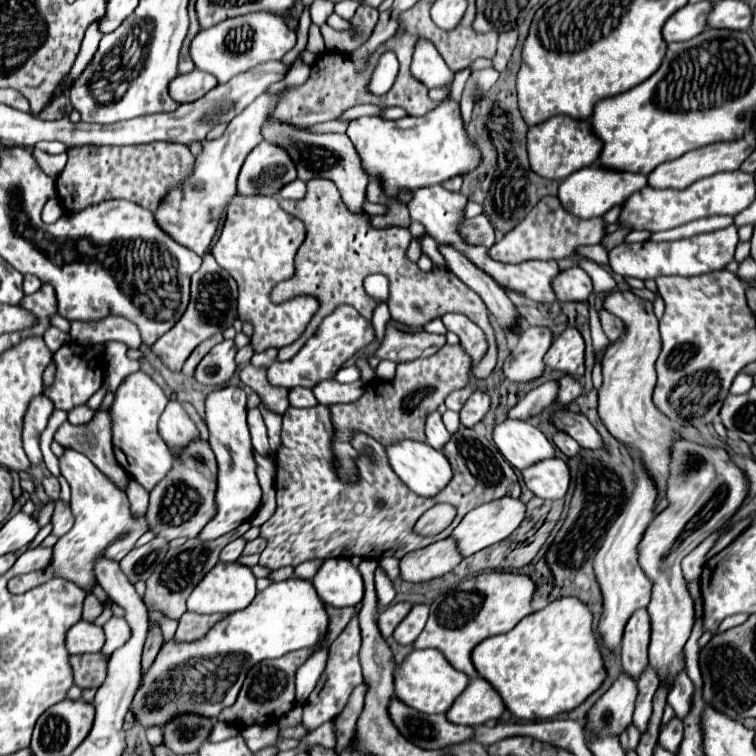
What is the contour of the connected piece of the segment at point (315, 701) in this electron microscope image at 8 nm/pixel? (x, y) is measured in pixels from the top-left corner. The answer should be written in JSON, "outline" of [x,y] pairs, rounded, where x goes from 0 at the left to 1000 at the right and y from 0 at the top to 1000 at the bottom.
{"outline":[[[467,816],[464,824],[456,829],[456,835],[438,851],[433,882],[430,882],[417,914],[409,919],[409,925],[401,935],[401,962],[406,964],[406,970],[411,970],[419,962],[425,962],[427,956],[443,951],[454,940],[464,914],[480,901],[478,877],[475,877],[475,856],[478,856],[478,837],[475,837],[472,816]]]}

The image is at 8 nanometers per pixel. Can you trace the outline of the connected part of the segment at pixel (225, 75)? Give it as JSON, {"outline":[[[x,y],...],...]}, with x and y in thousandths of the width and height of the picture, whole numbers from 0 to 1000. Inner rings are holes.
{"outline":[[[332,17],[321,22],[298,25],[284,36],[266,38],[253,54],[253,78],[263,94],[274,94],[287,102],[290,110],[300,110],[313,97],[321,97],[343,83],[372,78],[390,62],[393,46],[377,33],[377,28],[358,17]]]}

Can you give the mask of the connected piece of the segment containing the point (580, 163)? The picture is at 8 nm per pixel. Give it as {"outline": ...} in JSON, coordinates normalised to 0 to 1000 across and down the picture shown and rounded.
{"outline":[[[734,152],[721,163],[702,168],[697,176],[697,200],[700,200],[702,224],[721,237],[742,239],[755,229],[784,218],[792,210],[795,197],[798,197],[798,189],[792,187],[792,181],[787,181],[782,163],[763,160],[750,152]]]}

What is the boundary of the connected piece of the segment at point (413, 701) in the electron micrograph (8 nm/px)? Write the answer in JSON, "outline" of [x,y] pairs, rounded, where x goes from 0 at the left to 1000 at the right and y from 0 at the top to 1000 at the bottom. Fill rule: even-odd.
{"outline":[[[578,858],[546,861],[544,866],[536,869],[536,874],[530,877],[522,893],[522,919],[536,933],[565,946],[591,943],[599,927],[615,914],[618,906],[620,906],[620,896],[604,888],[602,882],[594,882],[594,877],[589,877],[589,866],[583,866],[583,861]]]}

